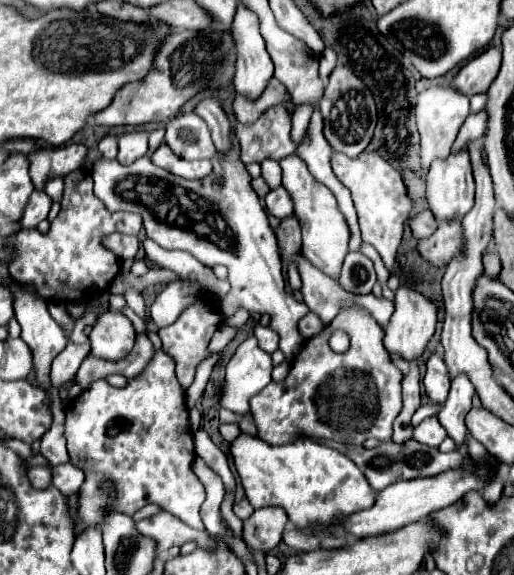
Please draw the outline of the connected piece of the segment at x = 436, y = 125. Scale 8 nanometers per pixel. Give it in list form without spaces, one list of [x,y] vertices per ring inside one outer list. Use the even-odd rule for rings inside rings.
[[[433,86],[425,92],[421,92],[417,96],[417,104],[415,104],[415,116],[417,116],[417,130],[421,136],[421,168],[427,172],[431,162],[441,158],[445,160],[449,156],[451,144],[457,138],[457,132],[461,128],[461,124],[465,122],[469,114],[469,98],[455,92],[449,86]]]

